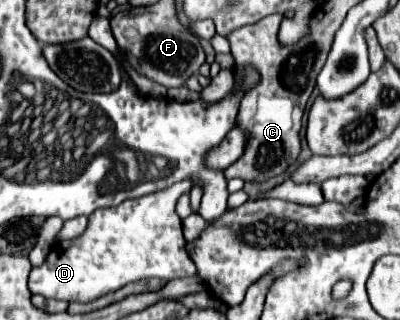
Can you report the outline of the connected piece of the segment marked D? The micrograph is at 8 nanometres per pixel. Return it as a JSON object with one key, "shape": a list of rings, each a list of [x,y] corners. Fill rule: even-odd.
{"shape":[[[185,179],[163,191],[127,199],[117,207],[97,209],[97,213],[89,215],[89,225],[83,235],[57,243],[47,255],[45,263],[31,271],[31,293],[39,293],[47,299],[89,303],[107,295],[109,291],[121,289],[131,281],[149,277],[163,281],[193,277],[195,265],[185,251],[181,217],[177,217],[175,211],[177,199],[183,193],[189,193],[191,187],[193,179]]]}

